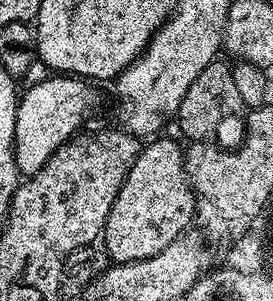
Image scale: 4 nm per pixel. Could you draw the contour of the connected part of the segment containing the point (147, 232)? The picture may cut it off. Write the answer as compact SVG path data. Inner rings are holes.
M155 137L140 150L129 169L103 226L101 244L112 264L141 261L161 253L165 245L180 238L195 214L195 192L187 181L182 146Z

